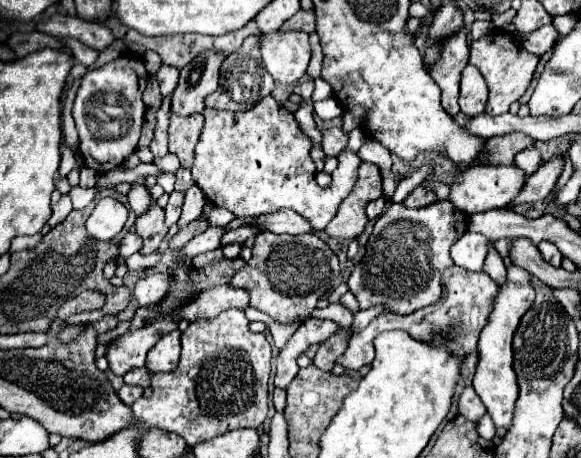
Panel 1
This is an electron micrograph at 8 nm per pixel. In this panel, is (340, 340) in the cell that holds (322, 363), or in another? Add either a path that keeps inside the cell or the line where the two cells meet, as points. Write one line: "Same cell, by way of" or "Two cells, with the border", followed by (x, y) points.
Same cell, by way of (334, 354)

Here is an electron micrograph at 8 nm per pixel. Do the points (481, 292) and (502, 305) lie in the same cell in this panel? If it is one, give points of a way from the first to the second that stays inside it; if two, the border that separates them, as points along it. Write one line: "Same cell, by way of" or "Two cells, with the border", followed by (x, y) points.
Two cells, with the border (477, 349), (480, 333), (484, 325), (487, 325), (492, 301), (498, 294), (499, 286)

